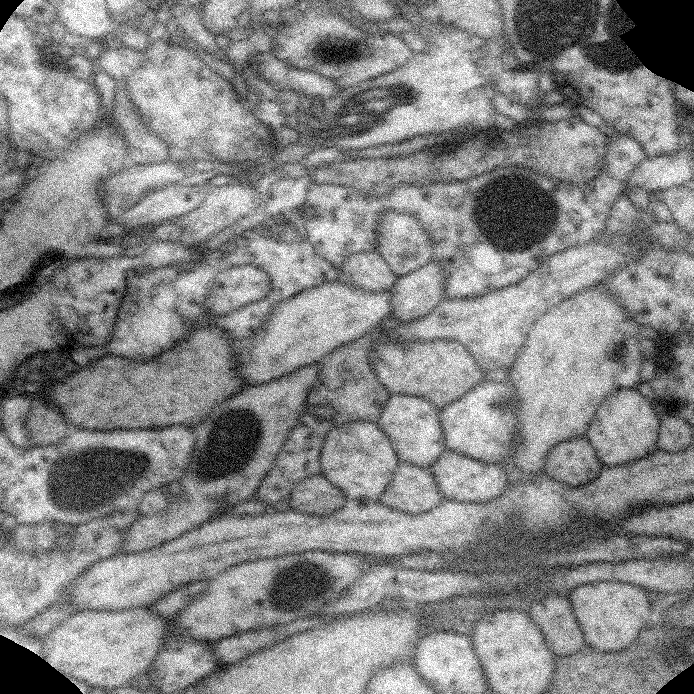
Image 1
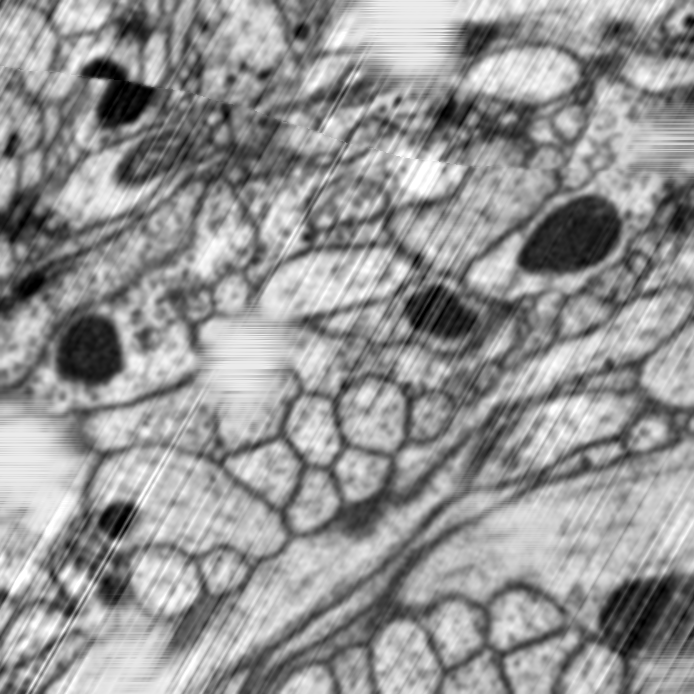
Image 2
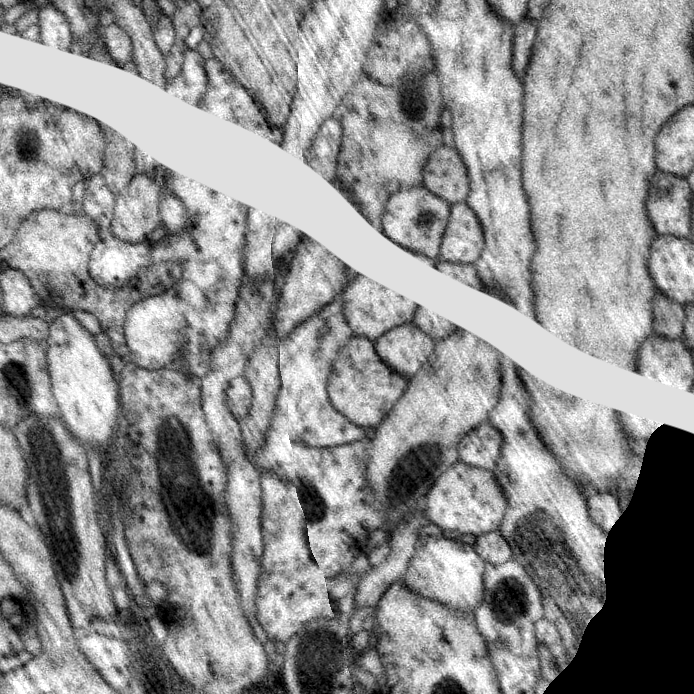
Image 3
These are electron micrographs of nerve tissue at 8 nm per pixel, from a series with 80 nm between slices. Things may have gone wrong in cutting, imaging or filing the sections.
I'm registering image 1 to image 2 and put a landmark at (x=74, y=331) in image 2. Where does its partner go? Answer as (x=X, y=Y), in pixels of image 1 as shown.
(x=509, y=191)

